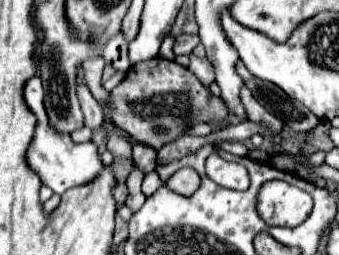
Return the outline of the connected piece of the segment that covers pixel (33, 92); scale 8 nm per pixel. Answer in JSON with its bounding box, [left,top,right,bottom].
[24,76,104,194]

